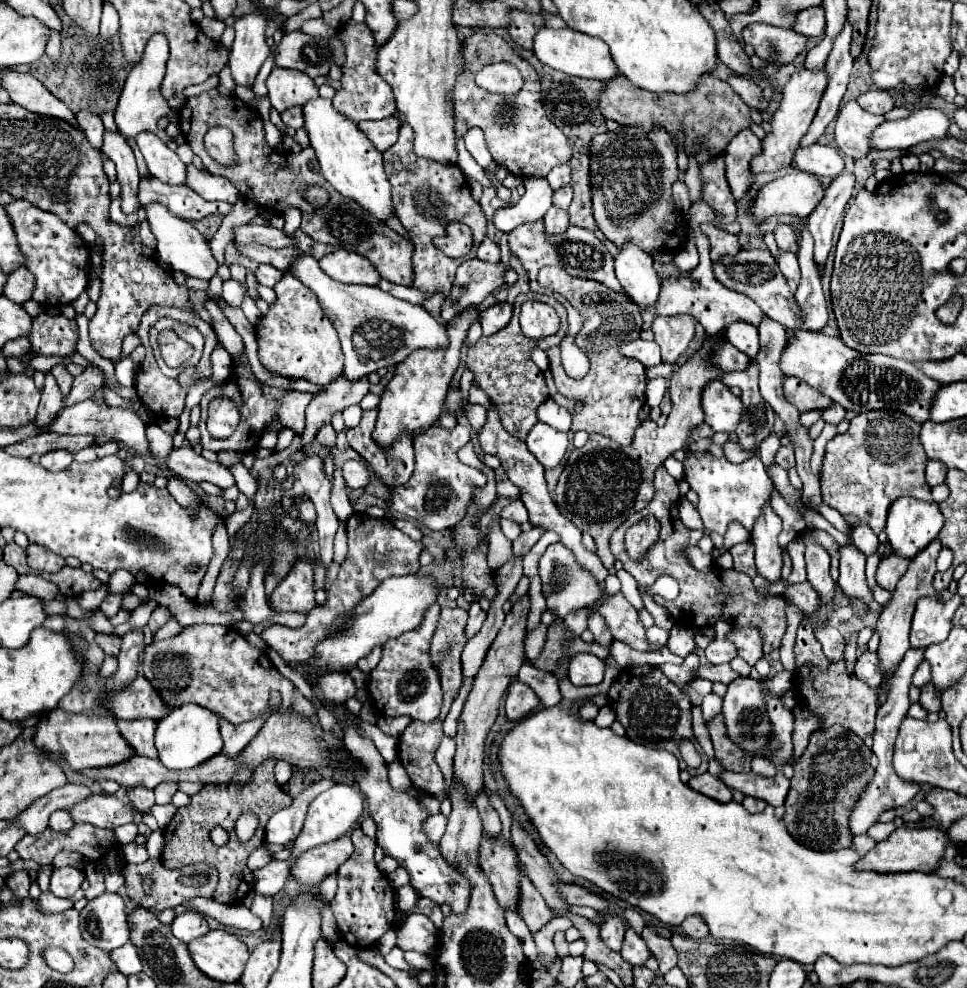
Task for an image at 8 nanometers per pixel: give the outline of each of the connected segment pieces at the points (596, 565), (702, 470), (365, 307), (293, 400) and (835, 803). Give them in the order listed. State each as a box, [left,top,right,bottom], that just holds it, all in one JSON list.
[[479,407,607,583],[683,423,773,535],[289,255,447,381],[199,353,311,453],[785,725,873,851]]

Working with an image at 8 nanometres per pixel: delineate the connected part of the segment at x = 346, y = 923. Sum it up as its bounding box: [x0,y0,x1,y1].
[331,827,395,947]

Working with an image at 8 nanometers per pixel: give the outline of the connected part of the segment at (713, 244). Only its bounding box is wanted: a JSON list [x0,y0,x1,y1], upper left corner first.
[699,223,741,261]

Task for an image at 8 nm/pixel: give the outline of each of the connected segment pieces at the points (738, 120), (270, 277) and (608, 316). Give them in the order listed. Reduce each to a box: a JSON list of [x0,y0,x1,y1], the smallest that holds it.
[[597,73,751,163],[255,265,283,287],[539,267,647,445]]

